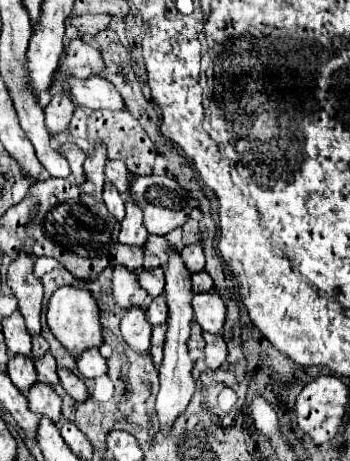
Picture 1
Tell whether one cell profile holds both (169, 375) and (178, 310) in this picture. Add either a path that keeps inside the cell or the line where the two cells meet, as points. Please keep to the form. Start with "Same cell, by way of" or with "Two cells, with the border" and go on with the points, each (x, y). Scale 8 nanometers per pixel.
Same cell, by way of (171, 343)

